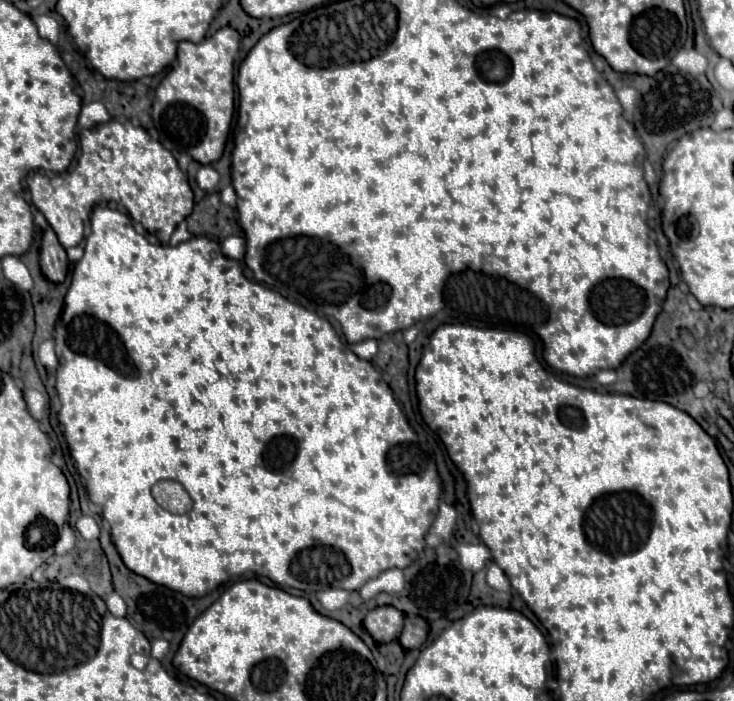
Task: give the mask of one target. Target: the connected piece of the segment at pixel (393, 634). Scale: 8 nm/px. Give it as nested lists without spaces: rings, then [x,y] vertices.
[[[392,606],[374,608],[364,618],[364,628],[378,644],[396,640],[402,632],[402,626],[404,626],[404,614]]]

